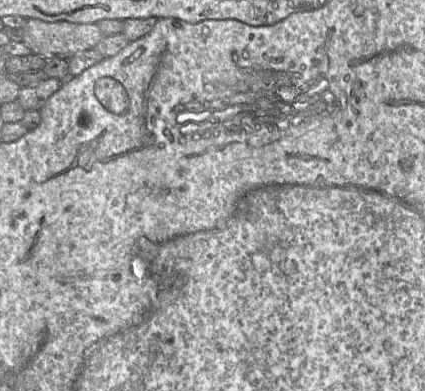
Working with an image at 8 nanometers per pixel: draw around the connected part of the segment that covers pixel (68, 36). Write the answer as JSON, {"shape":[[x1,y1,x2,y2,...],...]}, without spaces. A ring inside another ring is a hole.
{"shape":[[29,18,23,27,23,42,45,60,70,59,94,48,104,37,96,23,48,22]]}

